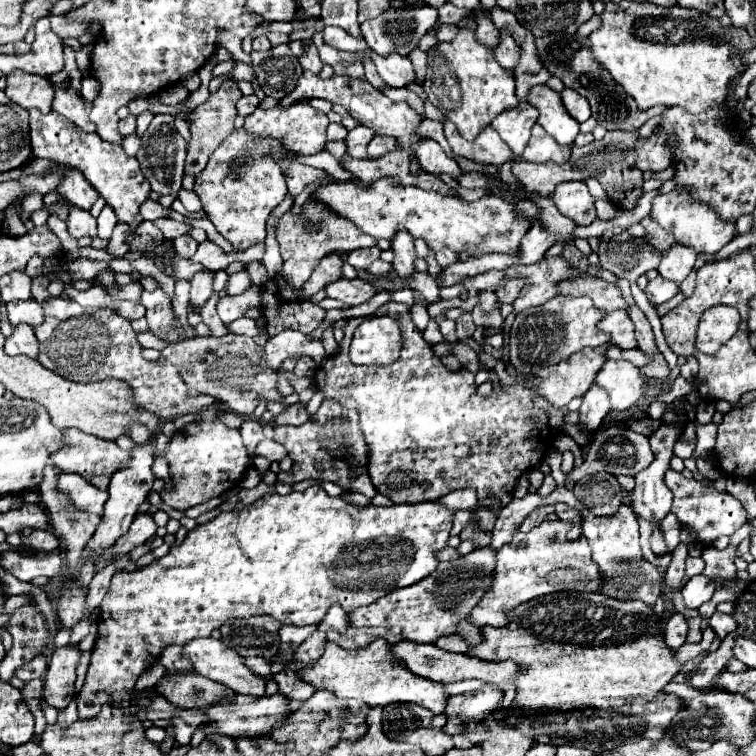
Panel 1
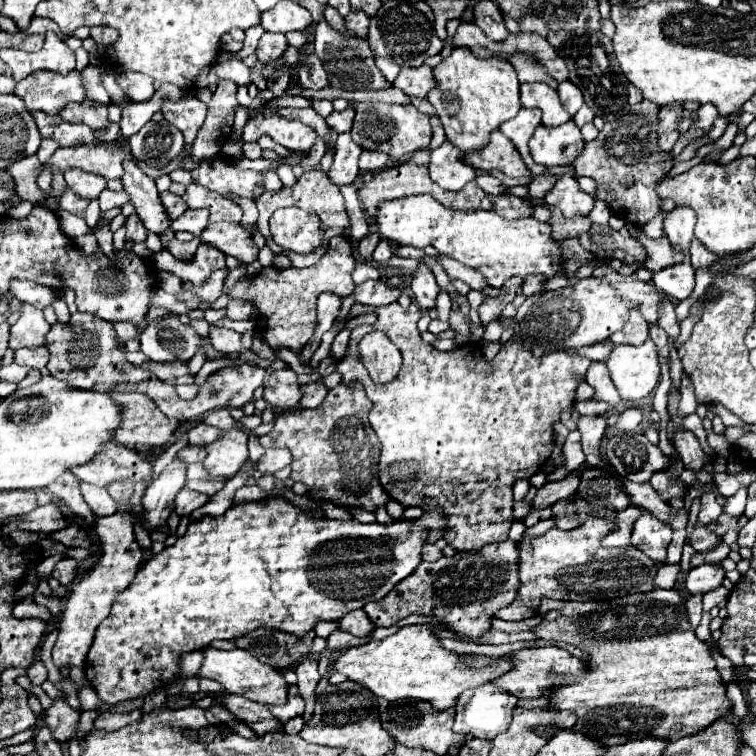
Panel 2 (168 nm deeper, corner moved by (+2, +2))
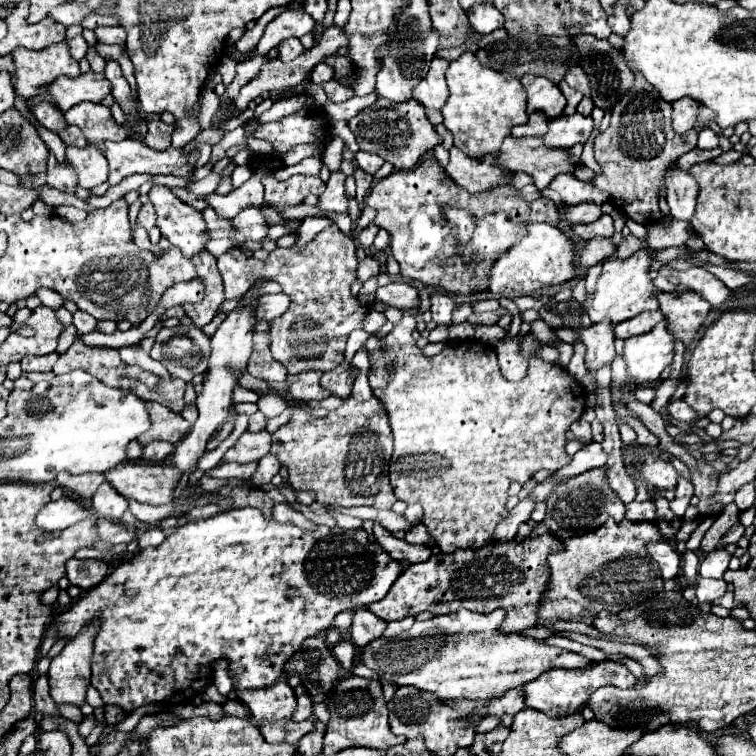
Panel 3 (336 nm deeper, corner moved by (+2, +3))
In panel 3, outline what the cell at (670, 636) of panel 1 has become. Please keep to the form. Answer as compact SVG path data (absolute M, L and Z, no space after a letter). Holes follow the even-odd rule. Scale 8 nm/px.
M698 580L696 582L696 598L698 602L712 602L716 598L720 598L726 592L726 582L724 580Z

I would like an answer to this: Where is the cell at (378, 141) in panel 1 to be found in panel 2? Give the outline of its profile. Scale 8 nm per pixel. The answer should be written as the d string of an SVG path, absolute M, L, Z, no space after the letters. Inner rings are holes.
M362 151L360 155L360 171L362 173L376 173L388 167L388 155L380 151Z

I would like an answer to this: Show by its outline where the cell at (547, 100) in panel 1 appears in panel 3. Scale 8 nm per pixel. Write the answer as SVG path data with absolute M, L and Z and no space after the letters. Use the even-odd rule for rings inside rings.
M528 74L520 78L520 82L528 94L528 112L540 110L548 118L558 118L564 112L566 98L558 90L558 86L554 86L548 78Z

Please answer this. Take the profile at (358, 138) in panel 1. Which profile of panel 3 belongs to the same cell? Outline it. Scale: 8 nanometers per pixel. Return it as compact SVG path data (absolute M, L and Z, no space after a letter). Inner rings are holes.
M336 170L330 174L330 180L326 184L324 194L320 196L320 210L332 210L332 212L346 212L348 200L346 200L346 190L344 190L344 180L346 176Z

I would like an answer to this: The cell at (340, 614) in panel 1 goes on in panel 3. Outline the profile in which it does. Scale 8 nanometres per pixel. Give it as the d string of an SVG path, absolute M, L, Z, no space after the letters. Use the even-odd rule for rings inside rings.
M358 610L352 616L352 626L350 626L350 638L356 646L366 646L372 640L380 638L386 628L386 622L374 616L370 610Z

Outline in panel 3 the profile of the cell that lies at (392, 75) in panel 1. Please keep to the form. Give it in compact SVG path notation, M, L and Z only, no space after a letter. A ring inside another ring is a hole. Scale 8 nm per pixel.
M434 58L430 62L430 72L414 86L412 98L426 108L440 110L440 106L444 106L444 102L448 100L448 86L444 80L446 68L448 68L448 60Z

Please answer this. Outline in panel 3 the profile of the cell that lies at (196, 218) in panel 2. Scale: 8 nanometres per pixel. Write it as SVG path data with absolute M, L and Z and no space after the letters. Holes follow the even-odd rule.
M210 206L202 212L202 218L204 218L206 226L208 226L208 238L226 238L230 234L230 230L232 230L232 220L220 218L214 212L214 208L210 208Z

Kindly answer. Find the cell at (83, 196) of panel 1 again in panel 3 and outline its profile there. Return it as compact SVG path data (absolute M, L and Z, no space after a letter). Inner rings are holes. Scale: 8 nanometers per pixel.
M88 144L82 150L68 148L66 158L68 158L68 164L76 170L78 184L82 188L92 190L94 186L100 186L108 180L108 162L96 146Z

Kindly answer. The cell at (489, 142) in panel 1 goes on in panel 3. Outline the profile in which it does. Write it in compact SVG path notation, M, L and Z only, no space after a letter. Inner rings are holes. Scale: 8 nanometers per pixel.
M504 138L496 166L510 172L526 172L534 178L536 188L546 188L550 180L562 172L572 172L566 150L546 148L542 138Z

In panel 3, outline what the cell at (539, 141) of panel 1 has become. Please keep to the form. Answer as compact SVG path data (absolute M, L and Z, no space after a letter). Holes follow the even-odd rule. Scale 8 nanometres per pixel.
M580 112L570 116L562 114L548 122L548 132L542 136L542 140L548 148L568 150L574 144L586 144L592 136L592 130L594 122L590 116L582 116Z

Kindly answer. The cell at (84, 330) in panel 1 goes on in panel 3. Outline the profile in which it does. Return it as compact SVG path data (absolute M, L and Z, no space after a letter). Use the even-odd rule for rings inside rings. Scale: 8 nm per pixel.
M80 338L74 340L74 344L58 356L58 362L54 364L52 372L54 374L66 374L66 372L72 372L72 370L86 370L88 374L96 376L100 382L104 382L106 386L110 388L120 388L120 390L130 390L134 392L138 398L142 400L154 400L154 402L160 402L164 406L168 406L170 410L174 412L182 412L184 408L184 386L186 382L180 380L180 378L172 378L172 380L162 380L150 372L144 372L142 368L138 366L128 366L120 360L120 354L118 350L114 348L96 348L96 346L84 346L84 342L80 342Z

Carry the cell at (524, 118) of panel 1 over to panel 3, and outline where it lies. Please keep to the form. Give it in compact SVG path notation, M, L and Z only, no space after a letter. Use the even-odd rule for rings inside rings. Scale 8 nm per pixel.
M532 112L526 124L520 124L520 126L512 128L512 136L544 136L546 124L548 124L546 114Z

